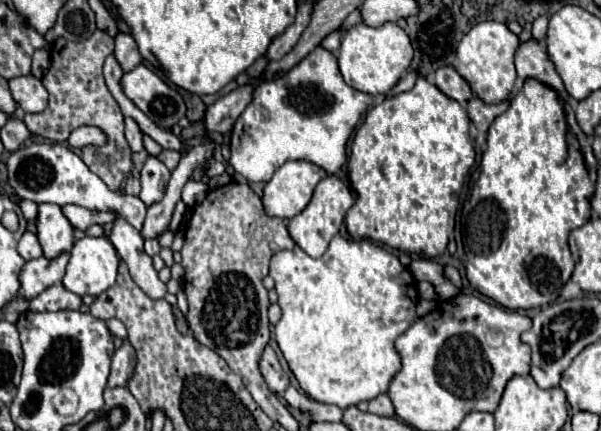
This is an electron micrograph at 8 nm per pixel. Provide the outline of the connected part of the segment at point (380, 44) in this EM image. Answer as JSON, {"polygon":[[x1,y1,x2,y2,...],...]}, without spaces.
{"polygon":[[358,23,342,37,338,67,350,87,370,95,378,95,388,93,398,83,412,61,412,53,414,49,408,35,396,23,384,23,382,27,368,27,366,23]]}

